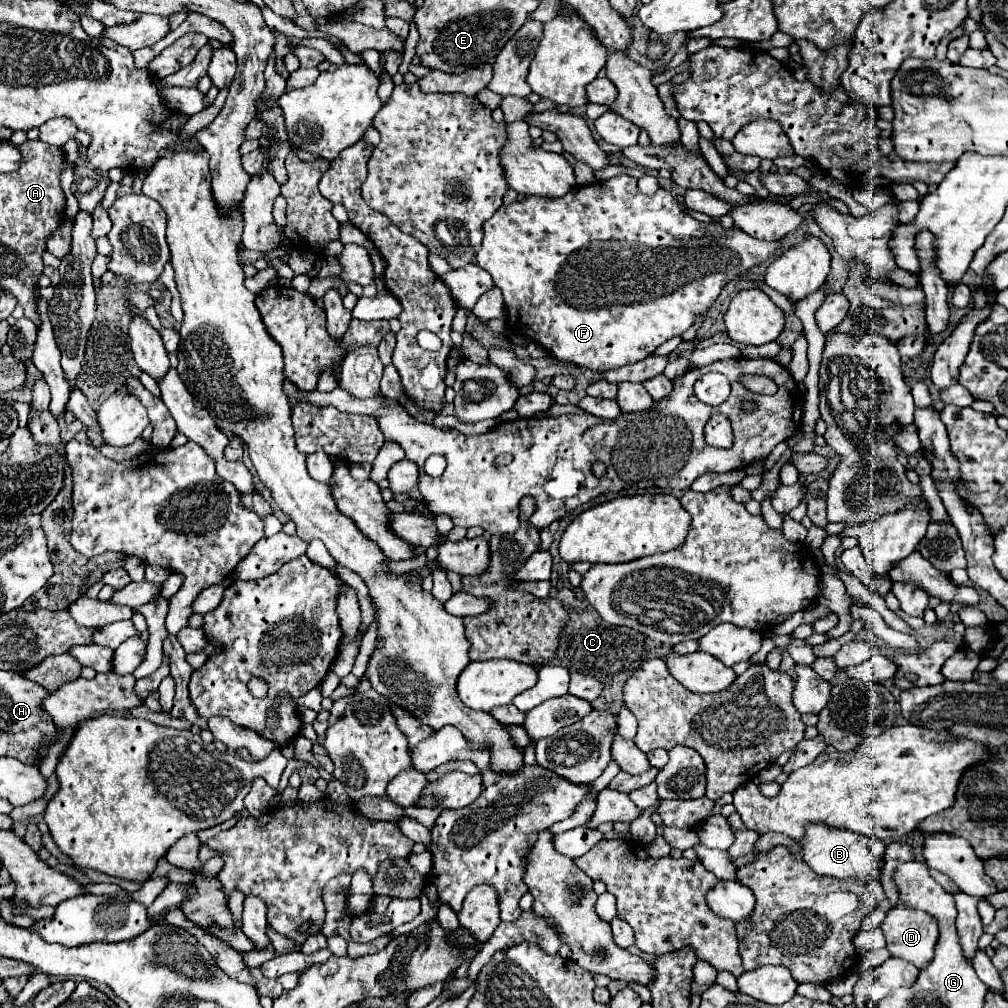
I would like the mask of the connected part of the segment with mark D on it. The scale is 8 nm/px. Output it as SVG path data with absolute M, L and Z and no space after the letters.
M898 902L898 906L894 906L884 922L882 922L882 932L886 936L886 948L888 952L894 956L894 958L900 958L900 960L910 960L918 970L926 968L932 958L934 958L934 948L936 948L936 940L940 936L938 932L938 926L936 926L936 918L934 916L928 916L926 912L920 912L920 910L912 910L912 908L906 908L902 902Z

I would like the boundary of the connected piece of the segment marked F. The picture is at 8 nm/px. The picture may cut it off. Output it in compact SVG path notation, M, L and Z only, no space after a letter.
M622 174L622 176L614 176L610 180L594 182L590 186L574 186L566 196L556 198L556 200L548 200L548 198L540 198L540 196L528 196L524 202L516 200L508 208L504 208L504 206L498 208L496 214L484 222L484 242L482 242L480 252L476 254L476 260L478 260L478 266L482 266L492 276L494 284L504 294L506 324L508 324L510 332L534 340L536 344L540 344L544 350L548 350L558 360L568 360L568 362L580 364L588 370L602 372L602 370L612 370L612 368L620 368L620 366L644 360L666 340L684 334L690 326L694 326L694 322L700 316L708 314L710 306L714 304L714 300L720 296L722 288L730 280L742 276L744 272L750 272L754 266L768 260L780 248L782 248L780 240L774 240L774 242L756 240L754 236L740 232L736 226L726 230L716 220L714 222L700 222L700 220L692 218L682 208L682 204L678 202L678 198L672 192L660 188L656 194L646 196L638 190L636 178Z

